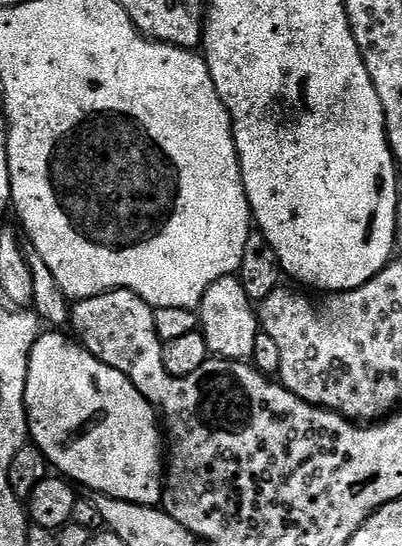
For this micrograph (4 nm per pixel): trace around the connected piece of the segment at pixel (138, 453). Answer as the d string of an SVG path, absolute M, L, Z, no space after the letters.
M39 333L38 339L35 340L34 347L30 353L30 359L28 360L26 419L30 422L30 438L33 445L41 448L46 461L50 463L51 467L59 475L65 476L71 483L77 484L79 487L81 487L80 485L87 486L90 492L94 494L107 494L109 498L119 498L120 500L128 500L136 504L144 504L145 506L158 506L162 500L162 487L164 485L164 434L160 429L159 415L150 402L144 400L144 396L140 396L140 392L134 387L132 380L128 380L128 376L116 372L116 368L108 368L108 364L104 364L99 358L89 354L85 346L71 340L69 337L66 339L62 334L65 333Z

